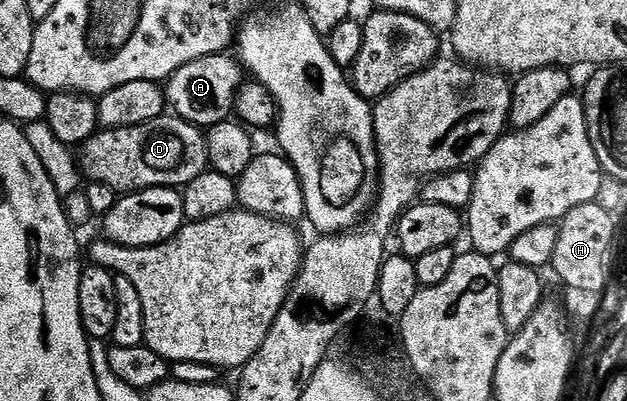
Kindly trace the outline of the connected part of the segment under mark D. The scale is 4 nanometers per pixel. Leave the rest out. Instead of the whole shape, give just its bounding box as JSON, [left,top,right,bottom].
[82,115,209,194]

